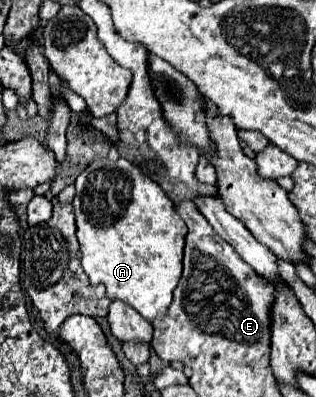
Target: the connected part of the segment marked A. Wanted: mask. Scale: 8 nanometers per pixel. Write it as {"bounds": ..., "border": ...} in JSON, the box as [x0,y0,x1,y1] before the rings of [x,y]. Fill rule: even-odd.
{"bounds":[74,159,186,321],"border":[[[96,159],[92,161],[78,177],[76,177],[76,197],[74,197],[74,213],[76,213],[76,237],[80,241],[80,253],[82,253],[82,269],[88,275],[92,285],[102,283],[106,287],[106,295],[110,299],[120,299],[124,303],[128,303],[130,307],[134,307],[146,321],[154,321],[154,319],[162,319],[162,315],[166,315],[170,303],[172,303],[172,293],[174,287],[178,285],[178,279],[182,275],[182,251],[184,251],[184,237],[186,237],[186,223],[182,221],[182,217],[176,213],[174,203],[170,203],[170,199],[166,199],[166,191],[162,191],[162,187],[158,187],[158,183],[154,183],[152,179],[144,177],[138,167],[134,167],[134,163],[126,163],[126,159]]]}

